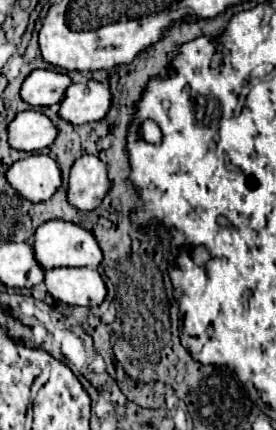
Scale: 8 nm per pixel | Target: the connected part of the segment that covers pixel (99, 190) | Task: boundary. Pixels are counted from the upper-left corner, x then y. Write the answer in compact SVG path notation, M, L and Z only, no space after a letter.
M84 155L74 163L68 185L70 203L78 209L90 211L96 209L108 195L108 187L112 187L112 181L102 159L96 159L96 155Z

